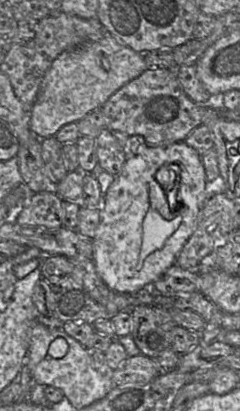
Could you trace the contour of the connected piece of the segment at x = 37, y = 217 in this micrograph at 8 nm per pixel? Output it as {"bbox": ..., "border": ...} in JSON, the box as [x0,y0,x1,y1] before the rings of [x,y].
{"bbox":[16,191,63,229],"border":[[[42,191],[29,197],[20,212],[16,213],[16,223],[22,226],[45,226],[57,229],[63,226],[63,199],[56,193]]]}

